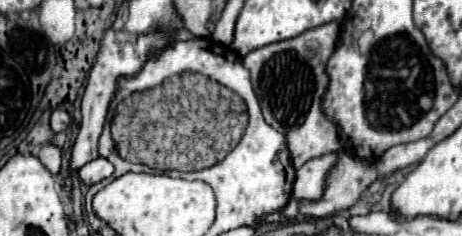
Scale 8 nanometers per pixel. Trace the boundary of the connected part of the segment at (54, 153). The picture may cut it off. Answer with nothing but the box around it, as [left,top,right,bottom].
[38,144,62,174]

